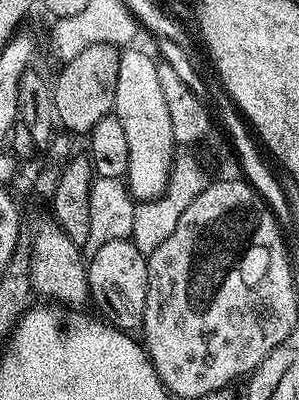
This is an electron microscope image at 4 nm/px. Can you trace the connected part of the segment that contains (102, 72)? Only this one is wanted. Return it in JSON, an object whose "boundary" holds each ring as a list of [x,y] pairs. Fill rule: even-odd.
{"boundary":[[[111,43],[93,44],[75,60],[64,63],[60,67],[61,71],[57,74],[57,79],[52,79],[51,87],[53,94],[54,112],[56,121],[70,135],[81,134],[87,136],[103,120],[103,116],[113,113],[115,104],[115,80],[119,74],[119,60],[121,50]]]}

